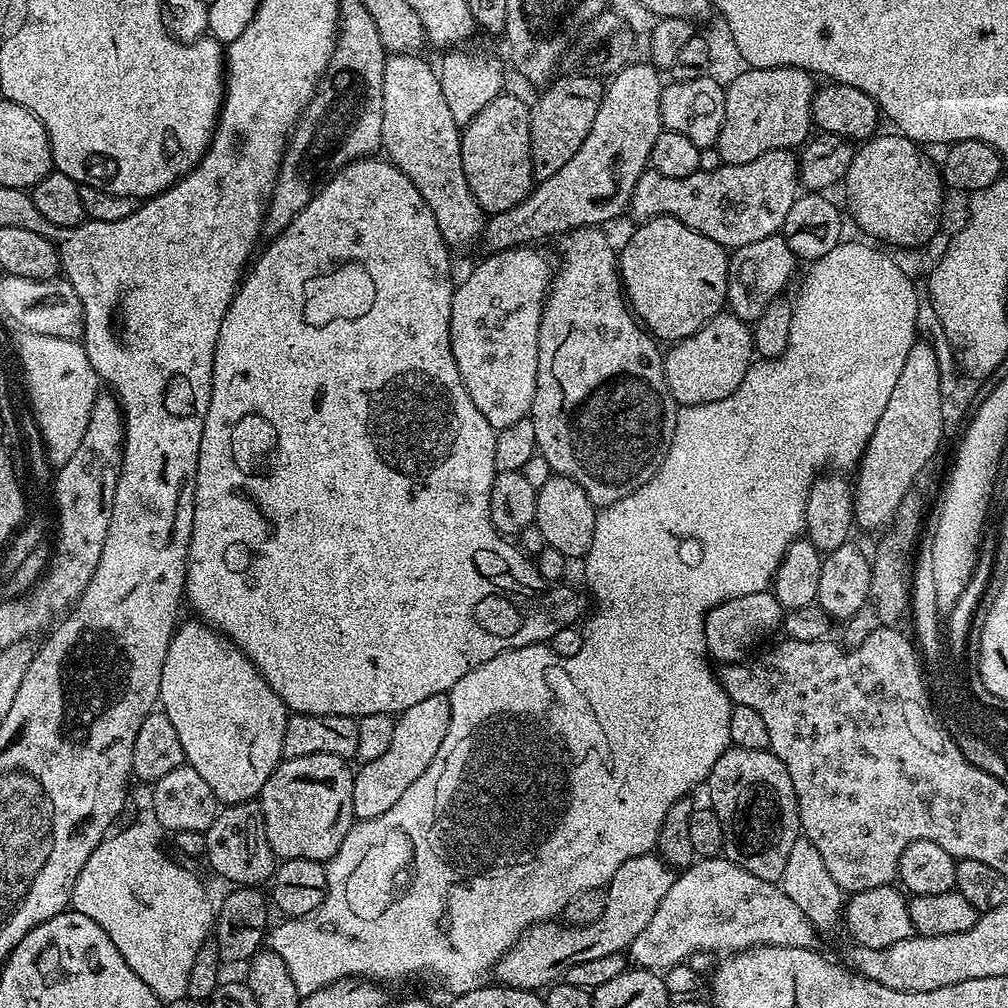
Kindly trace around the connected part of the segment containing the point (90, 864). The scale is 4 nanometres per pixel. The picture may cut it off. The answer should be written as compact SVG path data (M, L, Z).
M132 824L115 832L105 836L90 858L86 858L86 866L82 866L82 874L78 874L74 882L70 904L75 912L94 918L94 922L110 934L110 942L118 946L118 954L126 958L126 966L130 966L130 970L154 990L161 1002L170 1006L188 995L190 966L194 966L195 955L213 931L214 909L208 903L207 891L198 877L184 870L171 855L168 857L160 849L162 829L159 824Z

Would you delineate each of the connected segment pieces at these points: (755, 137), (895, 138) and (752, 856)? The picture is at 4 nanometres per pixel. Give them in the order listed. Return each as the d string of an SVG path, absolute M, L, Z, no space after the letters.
M748 68L743 71L732 81L727 81L724 90L726 114L722 118L722 130L714 145L715 151L720 151L719 159L725 164L745 164L774 150L799 149L809 139L814 128L812 100L816 97L818 84L812 81L815 80L813 73L801 68Z
M899 134L880 135L873 135L853 151L850 170L842 181L848 195L848 212L866 235L873 236L868 237L873 241L916 248L926 243L940 224L940 207L946 193L944 178L937 161L935 164L915 140Z
M730 746L714 762L706 781L707 803L718 814L724 835L723 859L750 870L754 878L780 882L796 839L802 836L794 782L771 750L742 750Z

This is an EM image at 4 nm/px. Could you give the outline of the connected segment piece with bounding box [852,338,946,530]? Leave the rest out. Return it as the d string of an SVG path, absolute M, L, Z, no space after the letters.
M917 339L910 346L910 354L906 354L906 363L886 402L886 410L882 410L882 418L878 418L878 426L874 426L874 434L870 434L860 463L854 469L856 484L854 480L852 507L859 527L861 524L864 528L884 530L891 524L898 502L913 491L915 484L912 483L940 448L940 439L944 436L944 407L938 358L927 340Z

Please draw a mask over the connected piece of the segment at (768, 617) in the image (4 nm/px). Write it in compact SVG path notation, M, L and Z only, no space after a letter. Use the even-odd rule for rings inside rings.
M771 591L746 594L742 598L730 598L708 611L704 620L704 637L708 643L708 656L721 665L737 663L759 649L772 631L781 627L786 609ZM751 648L756 648L752 649ZM716 659L716 660L715 660Z

